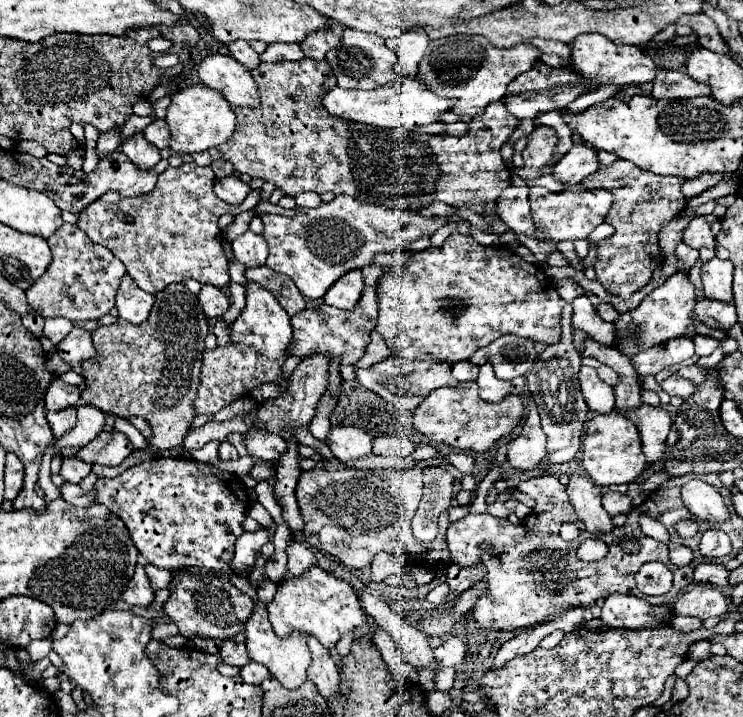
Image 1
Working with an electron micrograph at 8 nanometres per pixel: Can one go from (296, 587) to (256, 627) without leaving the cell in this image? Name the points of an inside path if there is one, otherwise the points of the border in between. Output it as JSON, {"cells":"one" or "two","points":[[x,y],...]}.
{"cells":"two","points":[[266,606],[269,622],[271,622],[271,626],[277,636],[286,638],[293,632],[298,632],[306,637]]}

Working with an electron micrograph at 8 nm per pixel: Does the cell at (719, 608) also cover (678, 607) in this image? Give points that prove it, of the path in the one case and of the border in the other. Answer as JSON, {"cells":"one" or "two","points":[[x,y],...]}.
{"cells":"one","points":[[700,605]]}

